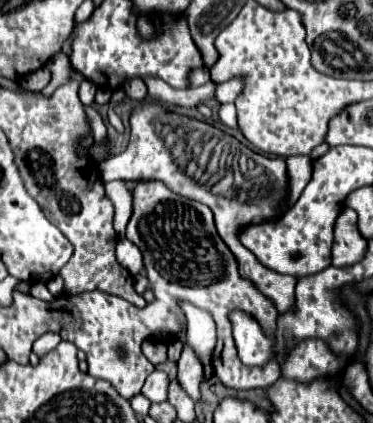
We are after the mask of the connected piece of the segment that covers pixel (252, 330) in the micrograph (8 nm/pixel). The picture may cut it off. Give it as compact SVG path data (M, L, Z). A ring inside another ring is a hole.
M241 311L231 313L231 323L241 361L245 365L265 365L273 357L273 341L263 335L259 323Z

